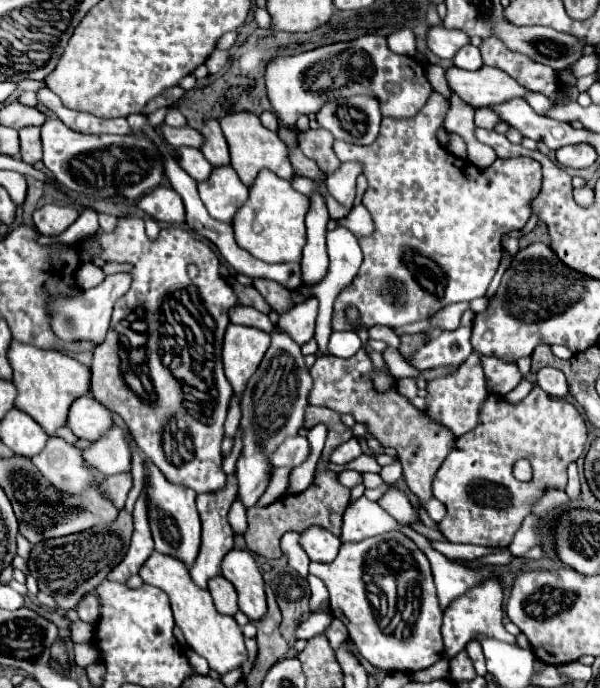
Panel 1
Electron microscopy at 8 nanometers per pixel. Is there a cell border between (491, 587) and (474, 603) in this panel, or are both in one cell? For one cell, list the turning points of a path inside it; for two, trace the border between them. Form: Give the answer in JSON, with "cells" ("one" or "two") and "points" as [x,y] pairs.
{"cells":"one","points":[[482,598]]}

